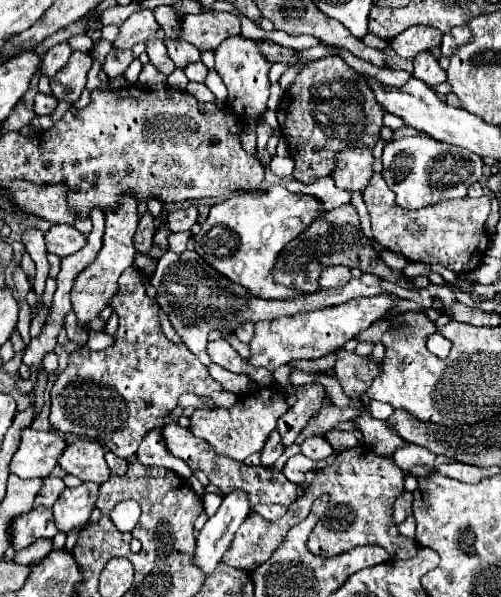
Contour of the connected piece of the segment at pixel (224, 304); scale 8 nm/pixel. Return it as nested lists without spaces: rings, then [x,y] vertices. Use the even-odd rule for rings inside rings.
[[[174,251],[164,253],[158,259],[156,273],[152,275],[152,285],[156,287],[156,299],[158,299],[160,309],[170,317],[172,327],[182,337],[182,343],[200,361],[204,361],[204,365],[212,363],[210,355],[206,351],[208,333],[212,329],[234,331],[238,325],[242,325],[246,321],[256,323],[256,321],[264,321],[264,319],[278,319],[284,315],[294,315],[294,313],[310,311],[310,309],[340,305],[340,303],[346,303],[346,301],[358,299],[358,297],[384,295],[386,291],[382,289],[382,281],[384,279],[366,273],[360,279],[352,279],[346,287],[340,287],[340,289],[320,289],[318,293],[312,293],[306,297],[292,297],[290,301],[270,301],[270,299],[250,295],[250,291],[244,289],[242,285],[230,281],[222,273],[218,275],[218,271],[214,271],[212,265],[208,265],[206,261],[202,261],[202,257],[196,251],[184,251],[182,257],[178,257],[178,253],[174,253]]]

